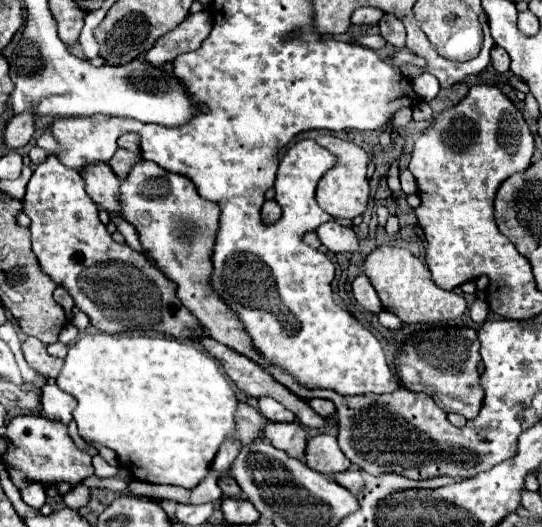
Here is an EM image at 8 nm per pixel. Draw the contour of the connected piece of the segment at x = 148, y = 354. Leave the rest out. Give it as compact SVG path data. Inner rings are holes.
M84 334L70 348L56 386L78 400L72 412L80 436L116 452L118 462L134 478L152 484L172 484L192 490L208 474L220 446L238 432L238 398L212 356L204 354L190 340L144 334Z

